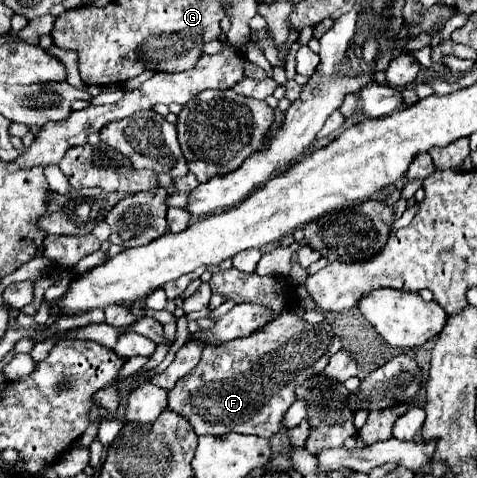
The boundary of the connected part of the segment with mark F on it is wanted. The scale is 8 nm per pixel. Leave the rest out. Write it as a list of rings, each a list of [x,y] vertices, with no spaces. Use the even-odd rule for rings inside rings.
[[[293,311],[267,323],[263,333],[251,333],[241,341],[207,345],[195,371],[187,373],[169,391],[169,409],[185,415],[197,435],[227,435],[231,431],[273,437],[281,431],[281,419],[295,401],[295,389],[307,375],[327,367],[331,355],[341,349],[341,339],[329,323],[311,325]]]

